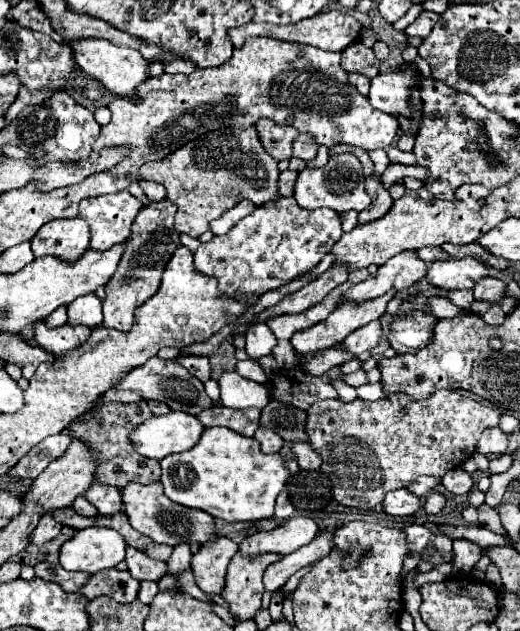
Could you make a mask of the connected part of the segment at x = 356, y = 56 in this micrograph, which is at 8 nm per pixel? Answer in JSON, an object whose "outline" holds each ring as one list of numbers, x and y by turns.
{"outline":[[355,41,355,43,351,43,349,47,343,49,341,67,347,73,361,73,361,75,365,75,369,79,373,79,379,73,379,61,377,61,377,57,361,41]]}

